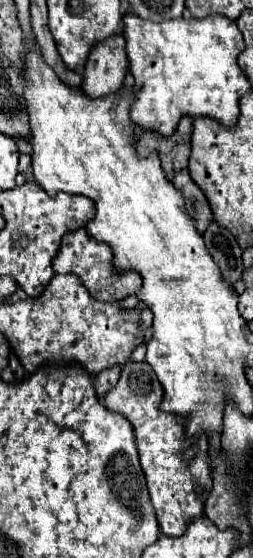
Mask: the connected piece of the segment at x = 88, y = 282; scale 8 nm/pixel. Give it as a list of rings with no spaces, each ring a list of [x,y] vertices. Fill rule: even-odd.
[[[80,228],[76,232],[68,232],[62,238],[60,250],[58,250],[56,258],[52,260],[52,268],[54,268],[54,272],[60,272],[60,274],[76,274],[92,298],[102,300],[102,302],[114,302],[114,300],[122,300],[122,298],[134,294],[142,286],[142,278],[134,272],[116,274],[116,270],[112,266],[112,258],[114,258],[112,248],[108,244],[94,242],[86,234],[86,230]]]

